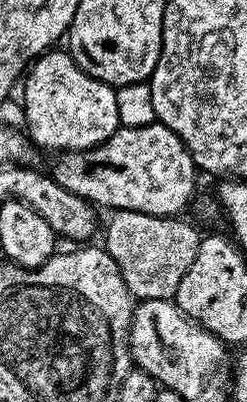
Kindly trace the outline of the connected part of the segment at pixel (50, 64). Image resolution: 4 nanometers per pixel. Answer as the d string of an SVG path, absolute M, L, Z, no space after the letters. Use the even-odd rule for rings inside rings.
M49 49L36 56L23 76L22 87L23 83L22 119L28 122L26 134L37 148L55 153L88 151L121 127L117 88L86 74L67 50Z

